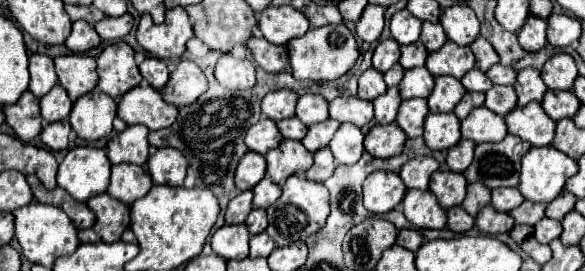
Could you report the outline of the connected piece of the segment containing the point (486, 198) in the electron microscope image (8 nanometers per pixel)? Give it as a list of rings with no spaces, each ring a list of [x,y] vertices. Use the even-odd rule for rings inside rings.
[[[470,183],[468,185],[468,195],[462,203],[462,207],[466,209],[466,213],[470,213],[472,217],[476,217],[476,213],[486,207],[490,203],[490,189],[486,185],[478,185],[478,183]]]

